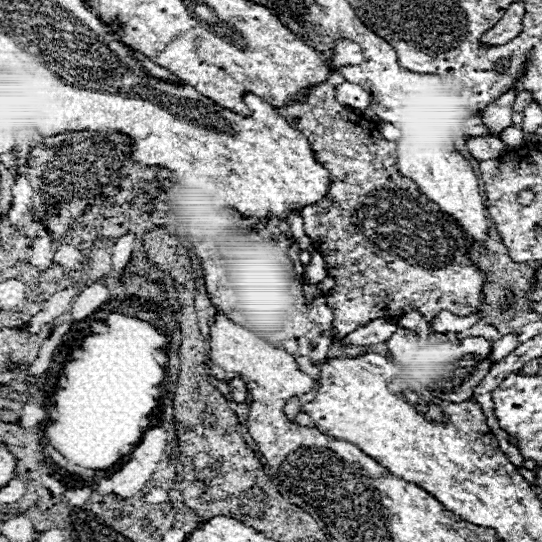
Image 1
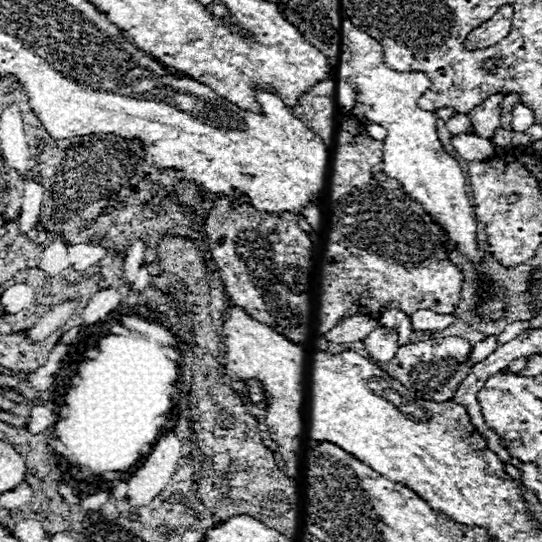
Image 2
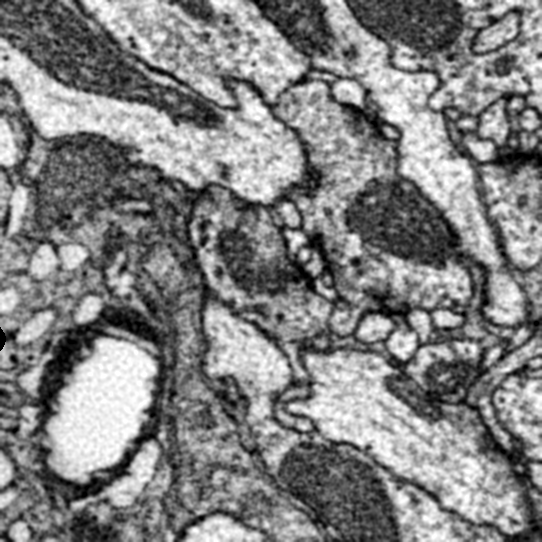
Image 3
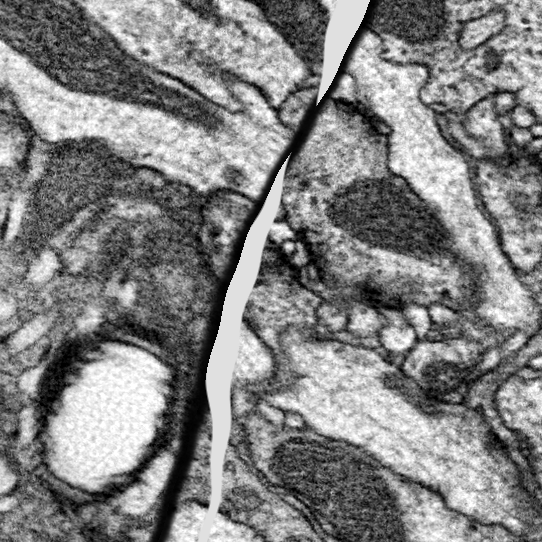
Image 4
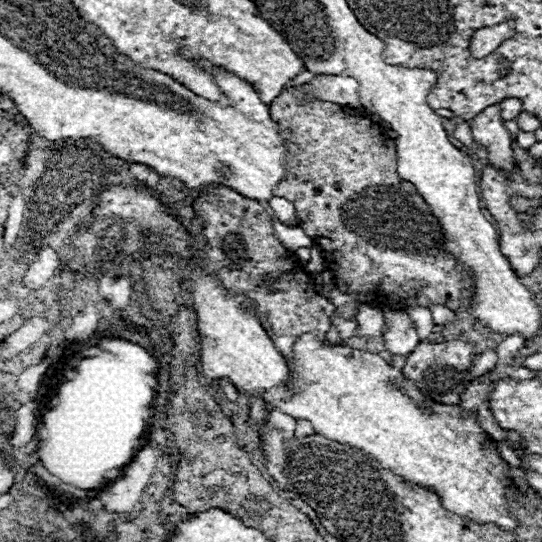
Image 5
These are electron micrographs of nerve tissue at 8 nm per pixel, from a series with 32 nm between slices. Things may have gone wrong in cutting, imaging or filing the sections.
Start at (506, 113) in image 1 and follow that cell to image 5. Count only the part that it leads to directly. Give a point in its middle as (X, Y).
(487, 131)

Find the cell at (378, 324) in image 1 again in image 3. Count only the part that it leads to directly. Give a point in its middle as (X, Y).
(374, 327)

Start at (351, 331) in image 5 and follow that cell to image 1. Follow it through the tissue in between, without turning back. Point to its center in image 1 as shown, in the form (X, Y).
(392, 252)

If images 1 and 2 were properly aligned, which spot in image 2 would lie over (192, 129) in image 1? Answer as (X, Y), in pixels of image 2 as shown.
(211, 130)

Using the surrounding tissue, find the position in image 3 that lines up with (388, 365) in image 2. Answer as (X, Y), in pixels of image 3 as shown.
(408, 366)

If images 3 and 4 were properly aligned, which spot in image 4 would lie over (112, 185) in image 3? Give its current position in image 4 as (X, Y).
(116, 189)

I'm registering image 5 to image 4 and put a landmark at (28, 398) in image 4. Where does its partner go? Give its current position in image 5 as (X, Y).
(28, 396)

